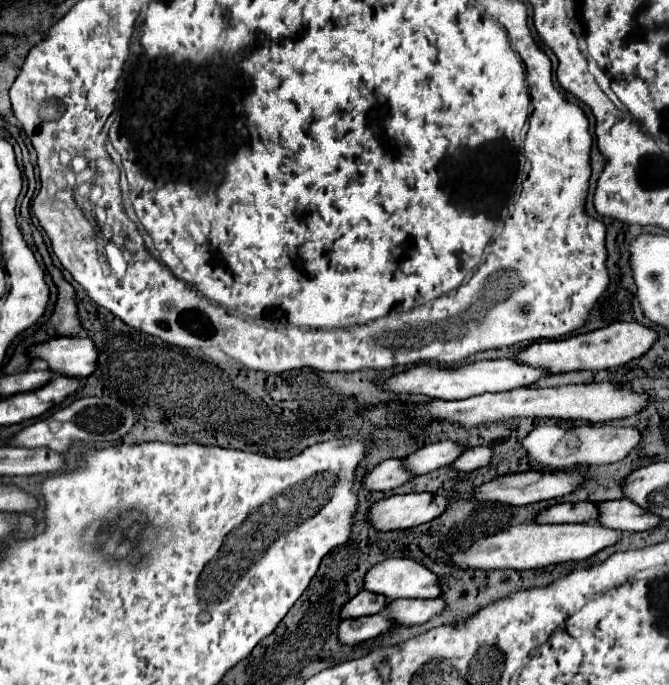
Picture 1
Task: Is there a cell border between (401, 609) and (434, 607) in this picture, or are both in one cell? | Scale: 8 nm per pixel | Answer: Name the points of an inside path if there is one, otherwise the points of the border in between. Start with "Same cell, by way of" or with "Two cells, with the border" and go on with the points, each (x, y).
Same cell, by way of (417, 616)

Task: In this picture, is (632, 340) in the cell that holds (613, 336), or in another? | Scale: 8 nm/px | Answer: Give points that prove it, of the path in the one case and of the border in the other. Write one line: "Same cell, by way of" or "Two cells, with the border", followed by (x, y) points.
Same cell, by way of (622, 340)

